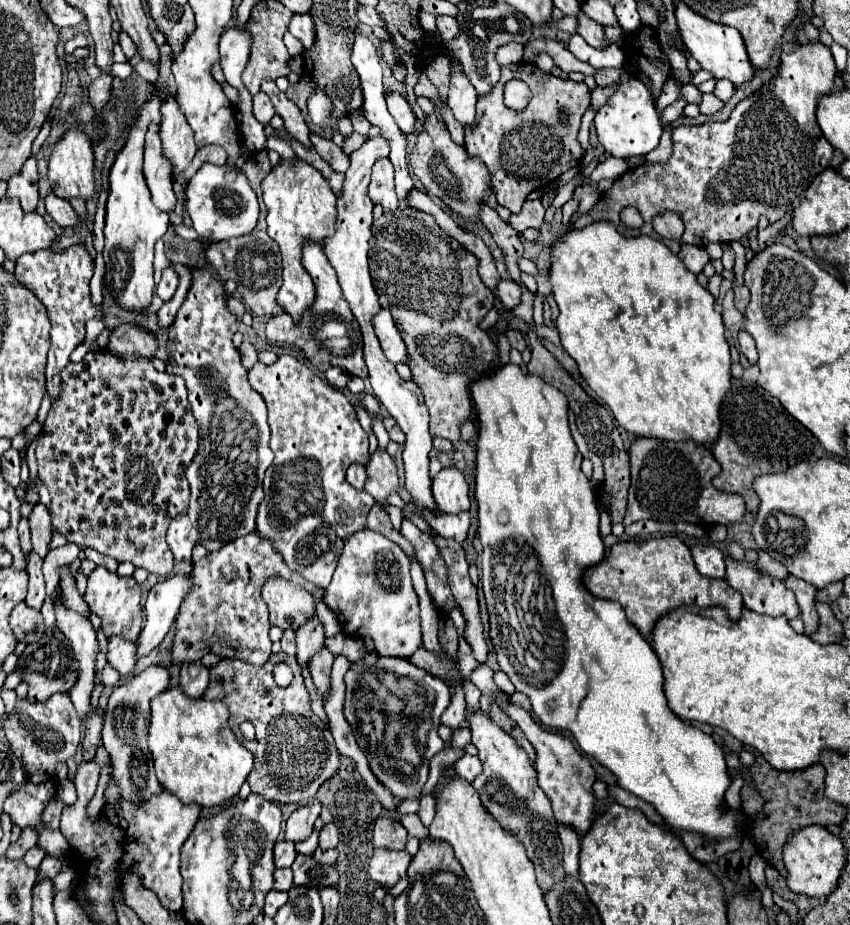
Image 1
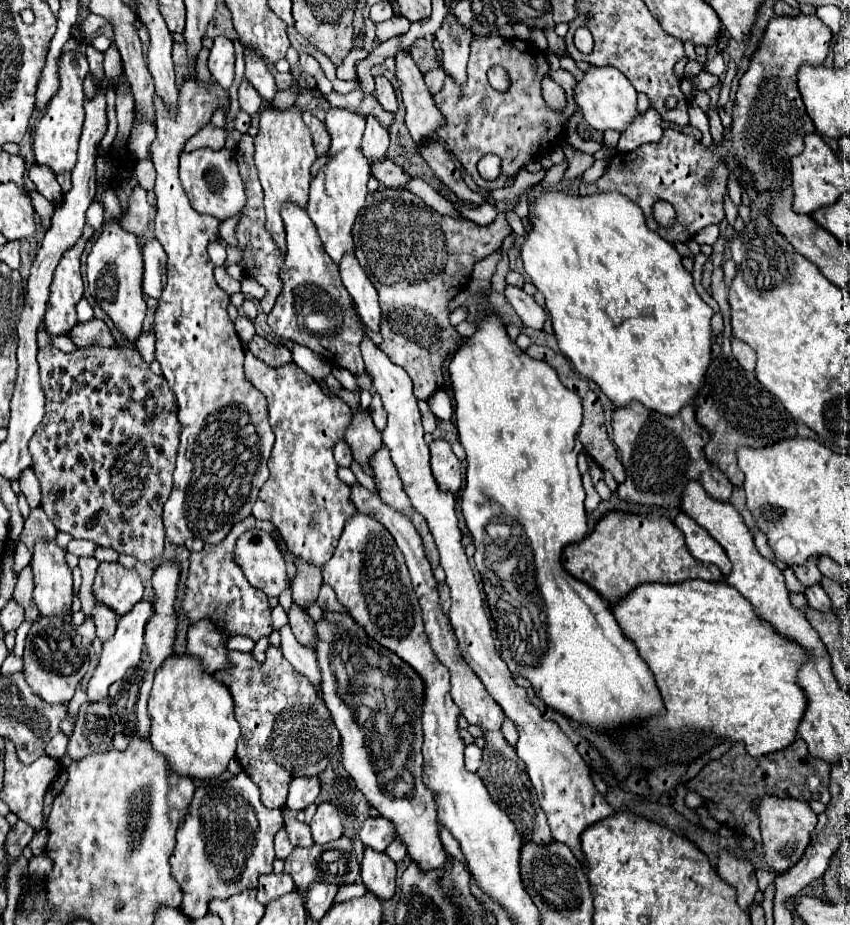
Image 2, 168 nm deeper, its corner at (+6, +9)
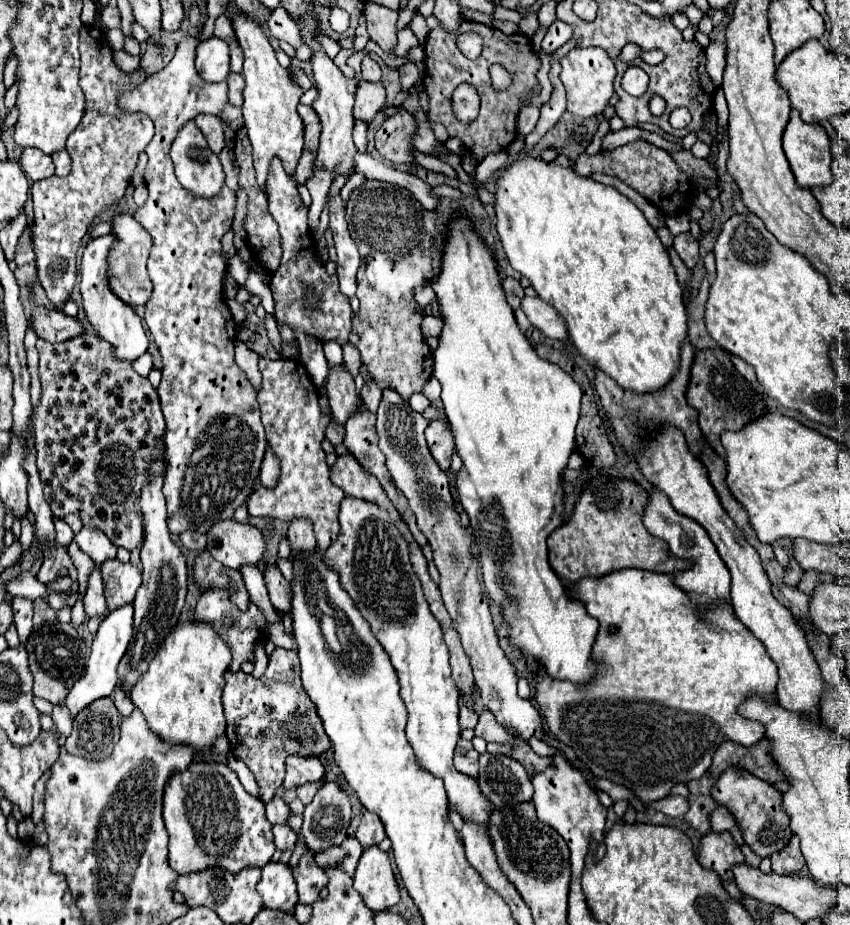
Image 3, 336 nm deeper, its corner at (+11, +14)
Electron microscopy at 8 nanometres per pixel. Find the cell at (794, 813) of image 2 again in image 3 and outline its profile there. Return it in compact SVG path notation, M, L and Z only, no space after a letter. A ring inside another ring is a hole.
M732 766L724 774L720 774L720 778L716 780L716 784L712 788L712 798L720 806L724 804L732 812L732 816L736 818L736 824L744 836L744 842L760 858L772 856L774 852L782 850L788 844L788 840L792 836L790 826L788 826L790 820L788 820L788 814L782 812L780 792L772 784L762 782L760 778L752 776L750 772L738 768L738 766Z

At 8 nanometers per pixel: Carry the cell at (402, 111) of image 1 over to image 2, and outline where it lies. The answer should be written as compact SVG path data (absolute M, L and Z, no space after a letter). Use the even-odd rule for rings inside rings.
M375 77L375 95L383 109L387 109L389 113L397 113L397 95L393 85L385 77Z

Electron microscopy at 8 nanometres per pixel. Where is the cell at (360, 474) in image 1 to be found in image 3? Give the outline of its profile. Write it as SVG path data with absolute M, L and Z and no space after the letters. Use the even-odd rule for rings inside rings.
M330 422L328 428L326 428L326 438L328 438L332 444L342 444L344 426L340 426L340 424L336 424L336 422Z

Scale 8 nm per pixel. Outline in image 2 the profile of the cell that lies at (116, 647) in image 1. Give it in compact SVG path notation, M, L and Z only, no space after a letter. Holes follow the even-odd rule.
M95 605L93 609L93 621L95 621L95 627L97 627L97 637L101 641L107 641L113 637L115 633L115 627L117 627L117 615L105 607L105 605Z

